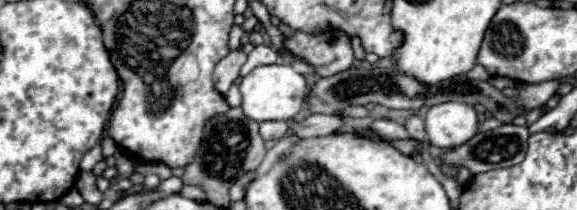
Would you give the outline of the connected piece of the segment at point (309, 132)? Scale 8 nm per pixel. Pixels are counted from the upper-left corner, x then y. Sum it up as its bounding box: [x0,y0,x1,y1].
[289,114,343,138]

